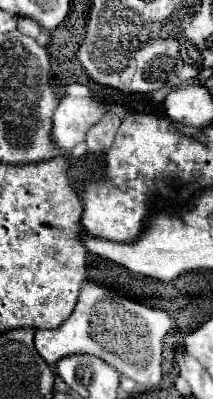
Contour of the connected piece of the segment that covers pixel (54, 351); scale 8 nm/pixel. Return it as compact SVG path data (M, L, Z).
M85 281L77 299L77 305L69 319L57 329L35 329L35 349L49 367L69 357L69 353L93 353L107 365L111 365L121 377L145 377L143 367L161 365L163 361L163 337L171 329L173 321L163 309L153 309L121 297L105 287Z

